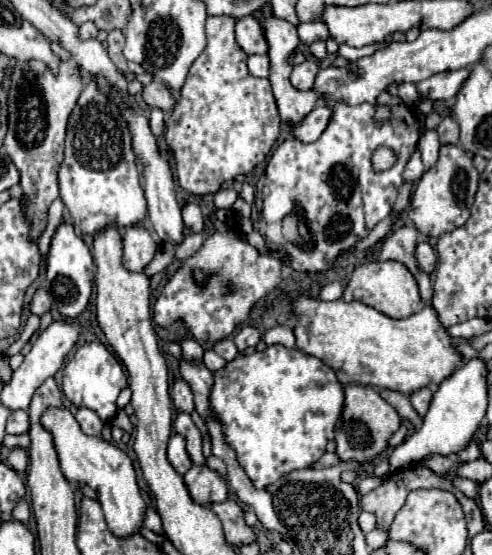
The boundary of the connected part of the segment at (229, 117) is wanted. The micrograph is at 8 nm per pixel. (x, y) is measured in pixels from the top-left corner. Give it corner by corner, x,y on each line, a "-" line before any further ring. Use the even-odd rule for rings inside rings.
224,16
206,20
208,46
194,60
186,84
180,90
180,100
166,121
166,144
176,158
178,182
186,192
196,196
218,192
224,180
252,172
272,150
280,132
281,120
270,82
266,78
250,76
246,68
246,54
234,40
234,24
236,18

